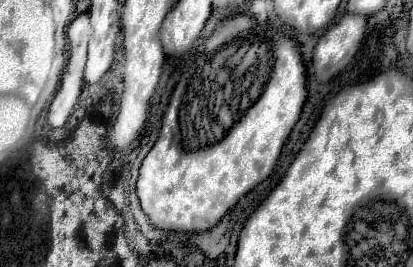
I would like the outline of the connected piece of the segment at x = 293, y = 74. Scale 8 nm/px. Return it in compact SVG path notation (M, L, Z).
M287 36L277 38L275 64L269 72L267 84L263 88L263 96L259 96L259 94L253 96L253 90L257 88L255 80L253 80L253 66L249 72L249 80L251 80L251 100L255 104L251 104L251 112L247 112L247 116L243 116L243 120L239 120L239 124L235 124L235 128L231 128L231 132L227 132L227 136L223 136L223 140L219 140L219 144L215 144L215 148L207 148L207 152L191 152L191 156L175 156L175 160L171 160L171 152L167 152L167 148L151 148L151 152L145 156L141 170L139 170L137 194L141 200L143 212L149 216L149 220L155 228L175 230L175 232L211 230L241 196L251 192L275 168L277 158L283 150L283 144L287 142L295 122L299 120L303 102L307 98L305 66L301 60L299 46L293 40L289 40Z

